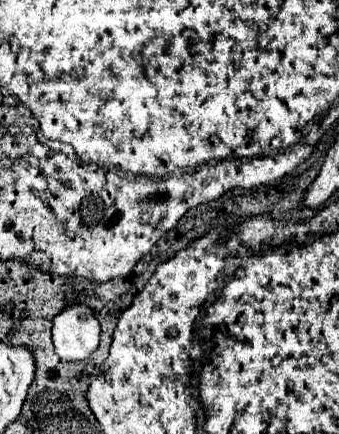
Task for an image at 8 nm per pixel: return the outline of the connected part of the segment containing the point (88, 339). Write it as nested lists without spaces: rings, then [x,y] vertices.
[[[72,303],[52,321],[52,341],[56,355],[64,361],[88,359],[100,341],[100,323],[84,303]]]

